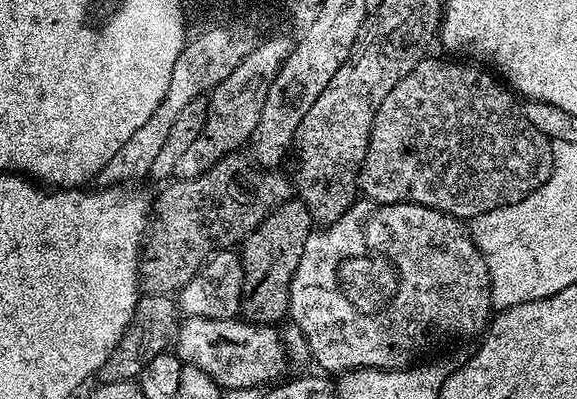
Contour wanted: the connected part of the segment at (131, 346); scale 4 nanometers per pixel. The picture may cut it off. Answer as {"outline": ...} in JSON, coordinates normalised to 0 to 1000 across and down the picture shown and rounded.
{"outline":[[[276,734],[239,742],[234,789],[213,830],[206,860],[199,860],[199,880],[185,890],[185,910],[179,910],[172,937],[173,952],[206,960],[243,947],[248,920],[255,920],[269,890],[288,882],[302,862],[308,822],[310,777],[298,742]]]}

